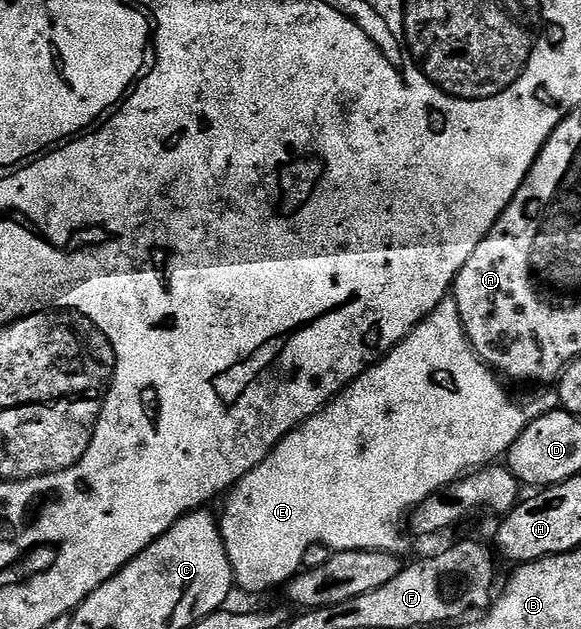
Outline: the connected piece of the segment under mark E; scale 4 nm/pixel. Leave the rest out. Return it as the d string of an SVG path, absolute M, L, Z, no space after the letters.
M449 296L430 312L422 322L408 333L408 337L403 338L389 354L384 355L375 366L371 366L365 374L360 375L355 382L351 382L346 389L341 390L324 409L319 410L307 422L299 425L282 439L279 444L272 449L271 454L253 468L246 477L231 491L232 499L228 502L228 507L224 510L224 515L219 515L220 535L226 544L228 559L232 565L232 577L235 585L240 586L250 593L256 594L259 590L272 590L275 586L283 587L285 583L291 581L304 565L303 556L311 545L322 544L330 551L343 550L372 550L375 553L388 553L397 556L403 555L403 550L407 548L408 542L403 538L406 526L400 521L407 519L411 511L423 504L431 494L436 494L440 490L445 490L451 482L456 482L463 478L465 474L479 470L485 466L493 465L497 460L503 459L508 450L522 436L524 429L536 418L548 414L551 410L560 406L560 396L555 389L544 388L537 398L532 398L528 402L528 410L523 410L520 406L512 403L510 395L504 391L505 383L501 381L495 370L488 366L472 351L472 345L468 342L468 337L464 331L462 320L458 316L458 304L455 297Z

